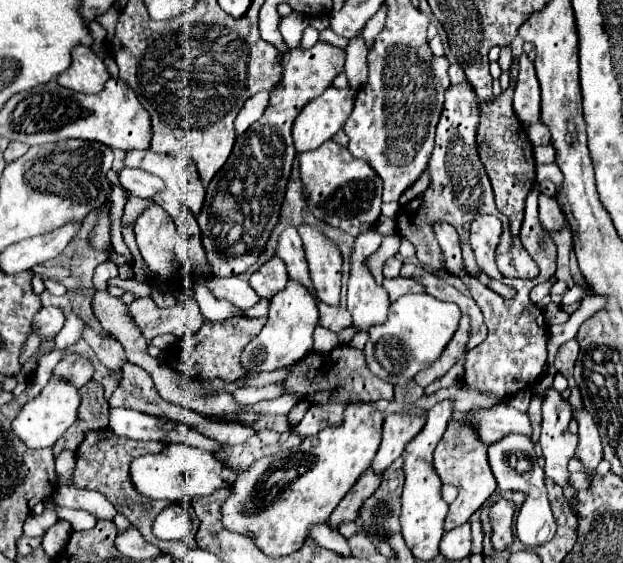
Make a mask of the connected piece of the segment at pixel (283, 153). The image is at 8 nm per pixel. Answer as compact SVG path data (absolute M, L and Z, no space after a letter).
M316 42L306 50L294 48L282 56L284 78L280 86L270 92L266 112L248 128L248 132L238 136L224 168L220 168L206 188L204 208L198 214L198 226L202 230L202 246L214 276L228 278L248 272L266 250L270 234L280 220L286 184L296 158L292 142L294 118L344 70L344 56L346 54L340 48L326 42Z

